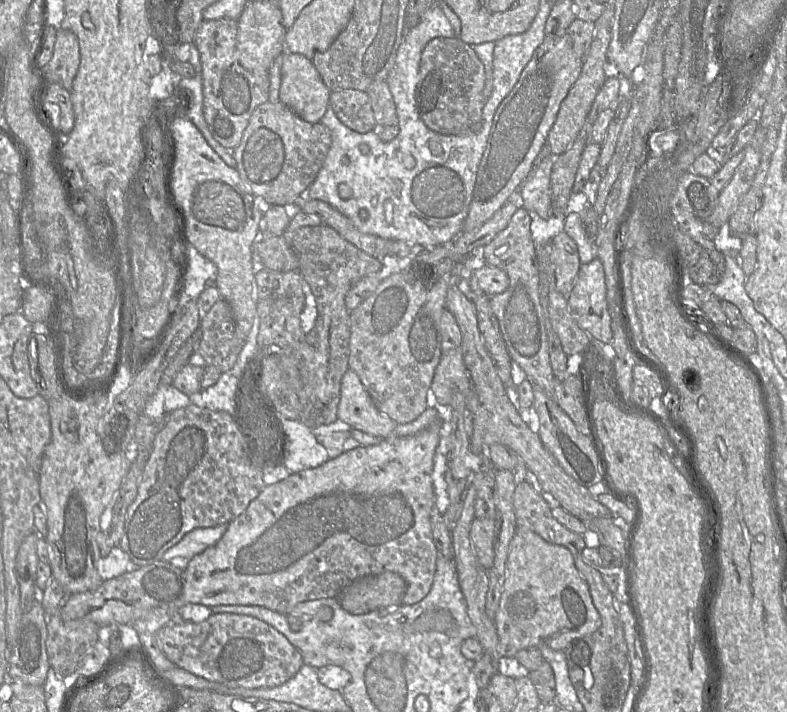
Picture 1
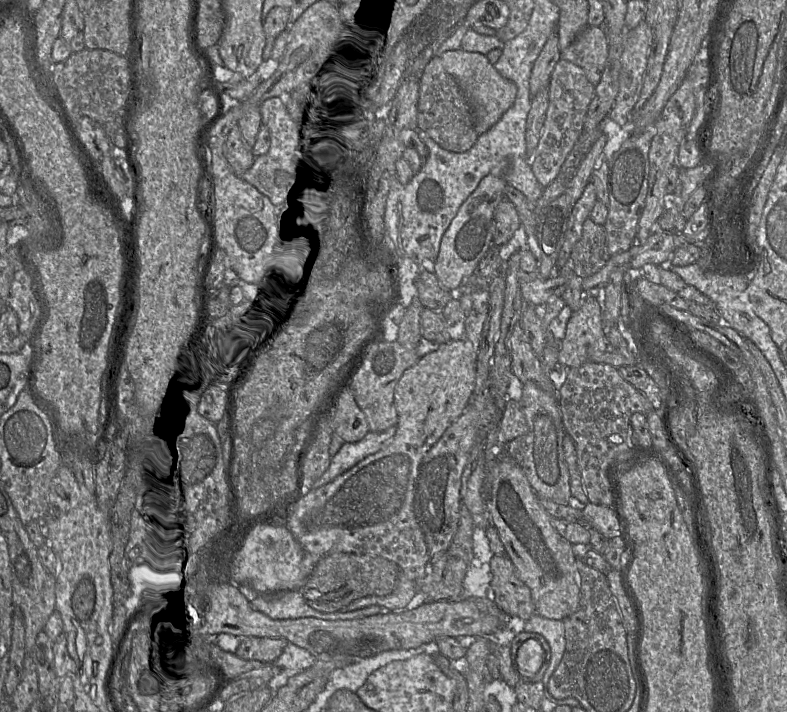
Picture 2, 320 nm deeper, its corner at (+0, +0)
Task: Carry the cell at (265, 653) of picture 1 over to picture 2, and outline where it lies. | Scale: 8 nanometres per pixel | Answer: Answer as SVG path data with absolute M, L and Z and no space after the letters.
M247 636L241 640L235 654L245 660L274 663L287 643L285 638Z

